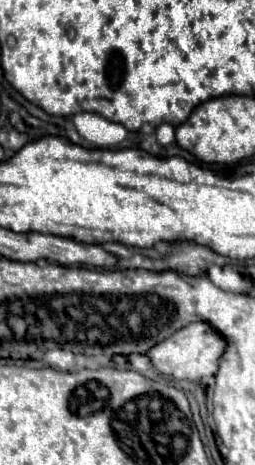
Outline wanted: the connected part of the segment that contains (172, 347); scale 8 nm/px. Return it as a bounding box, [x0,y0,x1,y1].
[147,321,227,381]

